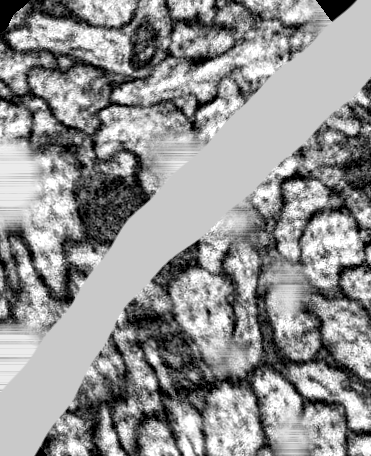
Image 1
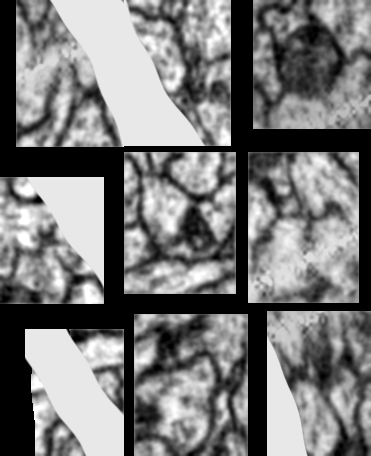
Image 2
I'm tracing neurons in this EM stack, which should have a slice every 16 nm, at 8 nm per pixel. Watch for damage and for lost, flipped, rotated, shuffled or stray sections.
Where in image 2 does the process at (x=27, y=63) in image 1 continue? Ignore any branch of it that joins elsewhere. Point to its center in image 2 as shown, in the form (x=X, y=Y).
(x=232, y=331)

